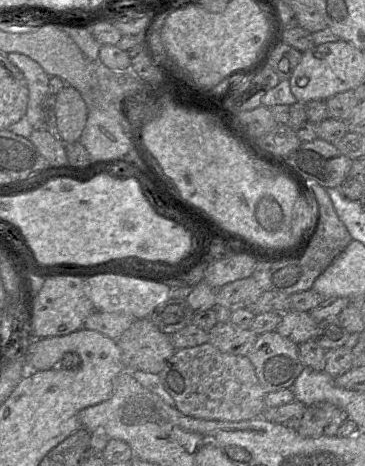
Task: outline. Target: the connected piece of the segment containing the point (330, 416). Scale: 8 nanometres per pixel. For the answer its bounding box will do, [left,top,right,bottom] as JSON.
[297,402,347,438]

